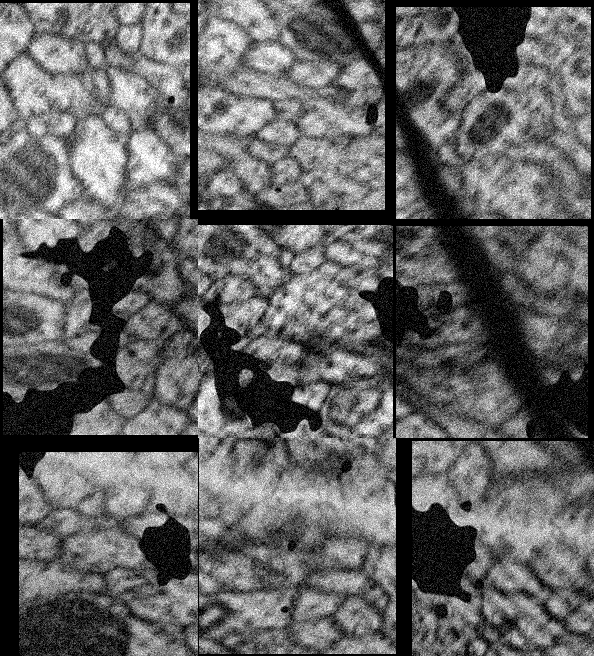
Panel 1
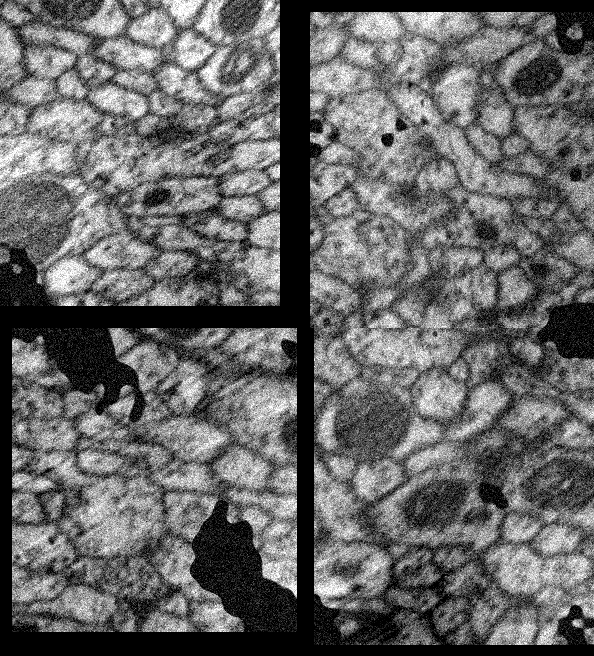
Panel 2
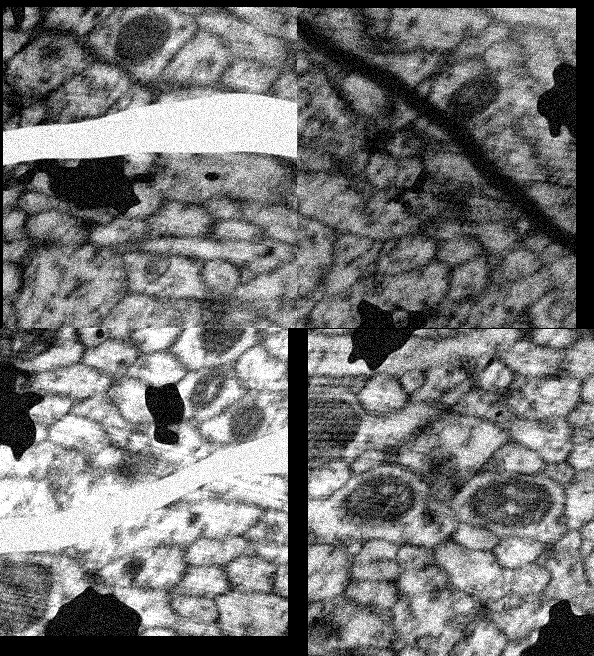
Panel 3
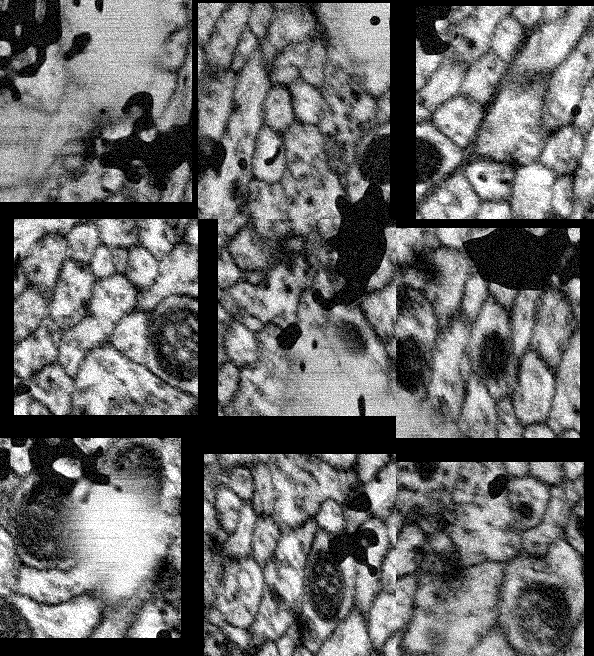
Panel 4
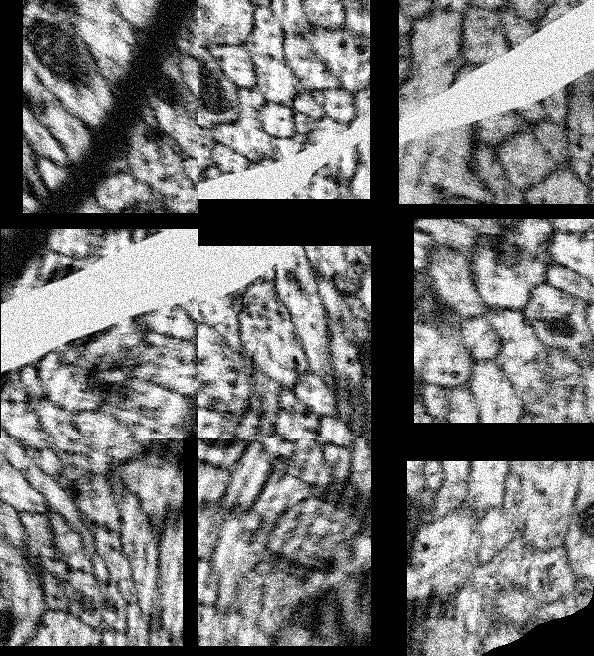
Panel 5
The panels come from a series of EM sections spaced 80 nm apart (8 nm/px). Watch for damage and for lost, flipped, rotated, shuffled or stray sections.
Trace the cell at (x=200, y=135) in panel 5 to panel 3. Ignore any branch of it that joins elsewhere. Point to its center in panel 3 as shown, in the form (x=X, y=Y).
(x=560, y=558)

